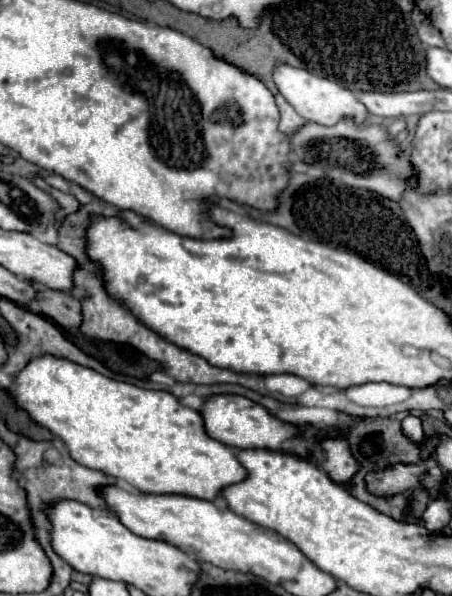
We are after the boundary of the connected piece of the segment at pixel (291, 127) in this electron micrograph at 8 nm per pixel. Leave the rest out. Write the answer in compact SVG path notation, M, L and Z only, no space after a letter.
M275 95L277 99L277 107L281 111L281 123L279 123L279 131L293 135L297 133L297 129L303 127L303 123L307 123L303 117L299 117L299 113L295 113L295 109L291 109L291 105L287 105L283 95Z

